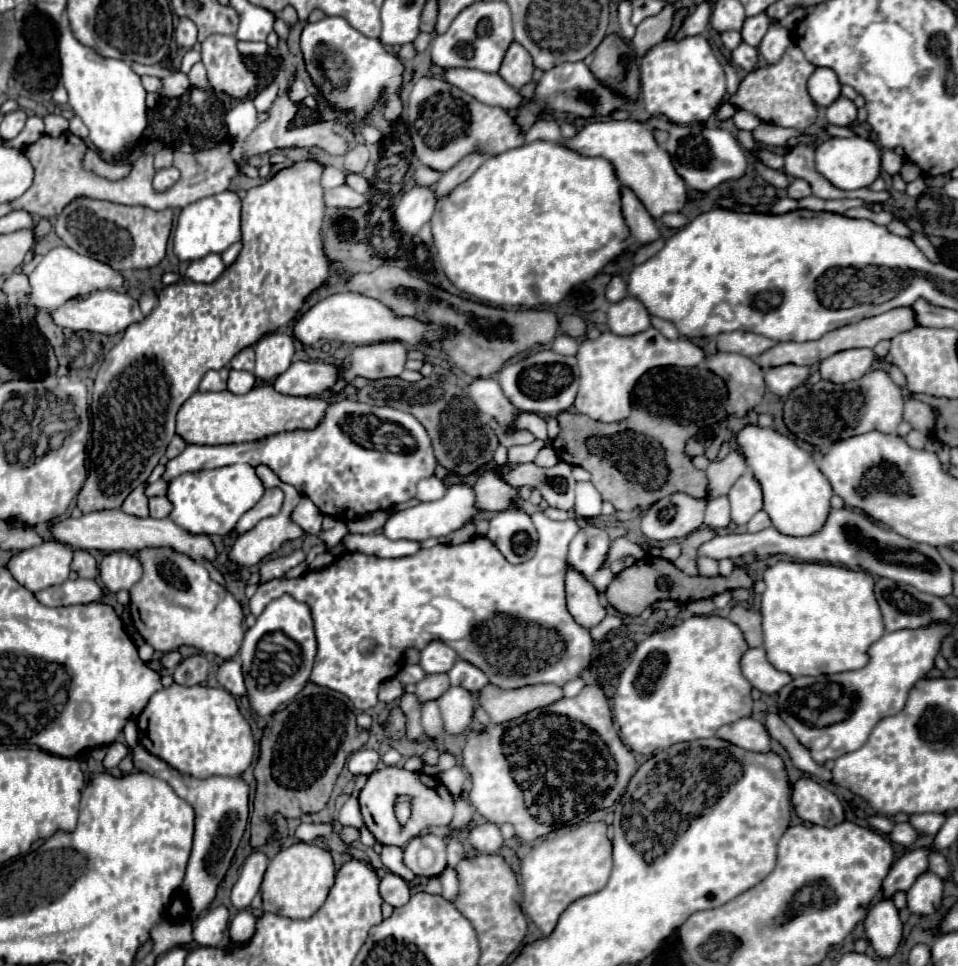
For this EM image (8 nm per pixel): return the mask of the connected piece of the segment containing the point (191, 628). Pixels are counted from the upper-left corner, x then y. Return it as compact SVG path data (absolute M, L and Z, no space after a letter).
M143 549L137 557L143 565L143 577L129 591L131 617L141 637L155 651L169 653L181 645L193 645L225 661L239 653L245 637L241 603L211 579L203 563L189 561L171 549Z

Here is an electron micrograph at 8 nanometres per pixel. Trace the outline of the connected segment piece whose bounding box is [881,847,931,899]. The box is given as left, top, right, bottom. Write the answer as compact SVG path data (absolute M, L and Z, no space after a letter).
M913 849L907 851L889 871L889 875L883 881L883 899L893 899L895 893L907 891L913 881L927 871L927 857L931 849Z

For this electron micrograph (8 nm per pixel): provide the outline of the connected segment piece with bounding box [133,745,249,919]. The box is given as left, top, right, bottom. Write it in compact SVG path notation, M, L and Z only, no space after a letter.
M137 745L133 751L133 761L137 769L155 775L167 781L175 793L185 799L195 809L195 839L193 851L189 857L189 865L183 879L183 897L191 907L191 919L197 919L209 905L213 903L219 885L223 883L227 869L235 857L235 851L243 839L243 833L249 823L249 783L241 777L209 777L209 779L195 779L191 775L183 775L159 757L153 757L145 747Z

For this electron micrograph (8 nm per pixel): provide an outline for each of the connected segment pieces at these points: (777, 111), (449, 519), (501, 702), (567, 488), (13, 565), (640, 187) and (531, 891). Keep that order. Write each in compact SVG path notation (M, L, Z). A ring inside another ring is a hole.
M789 45L783 57L767 67L759 67L743 77L737 93L729 95L729 103L735 109L745 109L759 117L765 123L779 127L809 127L817 119L817 107L807 93L807 81L813 75L815 67L805 59L797 45Z
M455 483L447 487L445 497L429 503L419 503L405 511L397 511L389 517L383 527L383 535L389 539L409 539L409 541L425 541L429 537L447 537L449 533L465 527L471 521L477 521L481 509L477 507L477 497L471 485Z
M485 685L479 691L479 705L487 711L493 723L517 719L533 709L547 707L563 697L559 685L527 685L519 689L501 689Z
M533 463L519 465L507 475L507 481L519 489L523 485L537 487L549 507L571 511L575 507L575 479L569 463L559 463L549 469L537 469Z
M45 541L39 547L17 553L9 561L9 571L17 583L29 591L61 585L69 579L73 549L59 541Z
M631 119L591 120L573 139L565 139L563 143L581 155L607 159L615 167L619 181L639 197L653 219L661 219L665 213L679 213L685 207L685 181L673 169L669 153L661 149L659 155L659 145L653 137L653 131L643 127L643 123Z
M583 821L563 833L549 835L543 843L533 847L521 863L521 881L523 881L523 913L541 929L543 937L551 935L561 913L577 899L601 891L611 875L611 841L607 839L607 825L603 821Z

